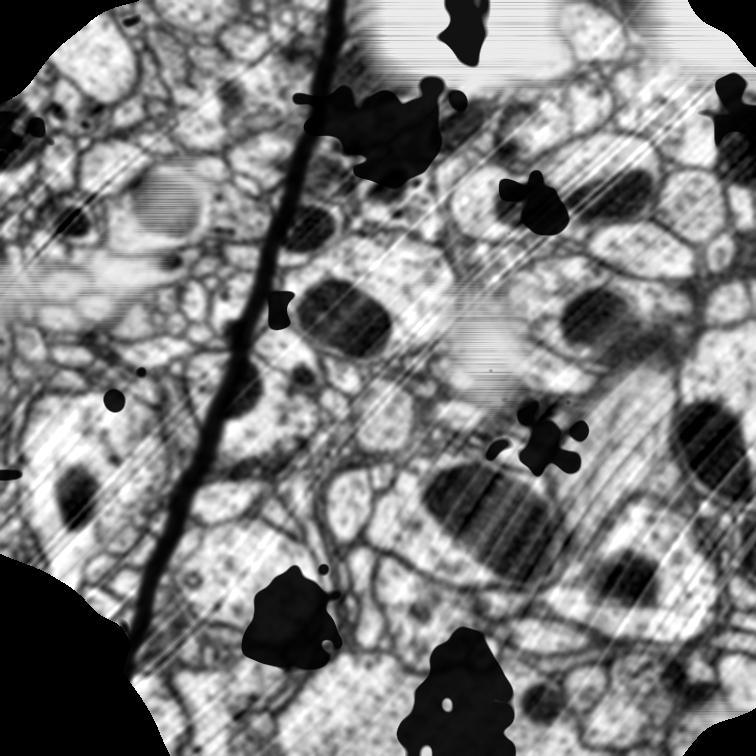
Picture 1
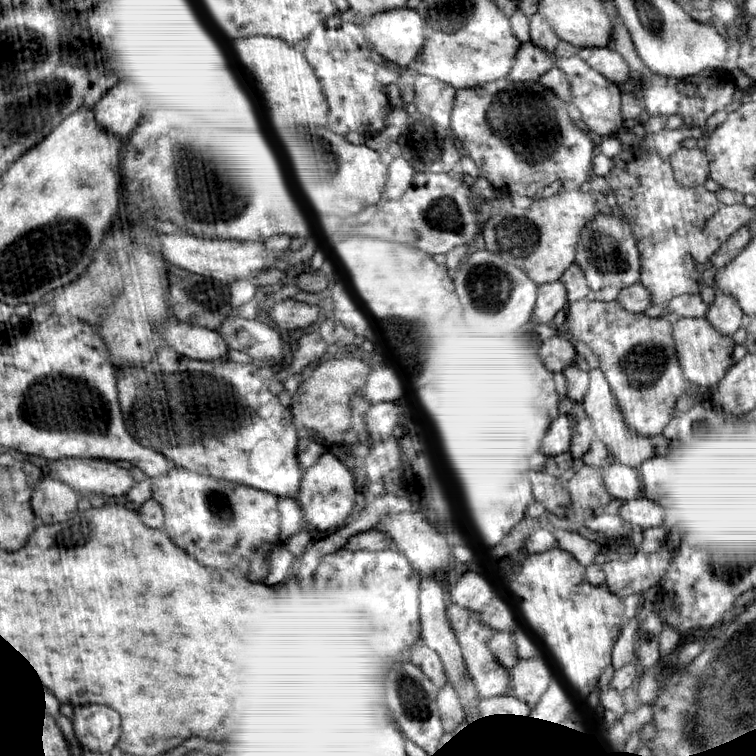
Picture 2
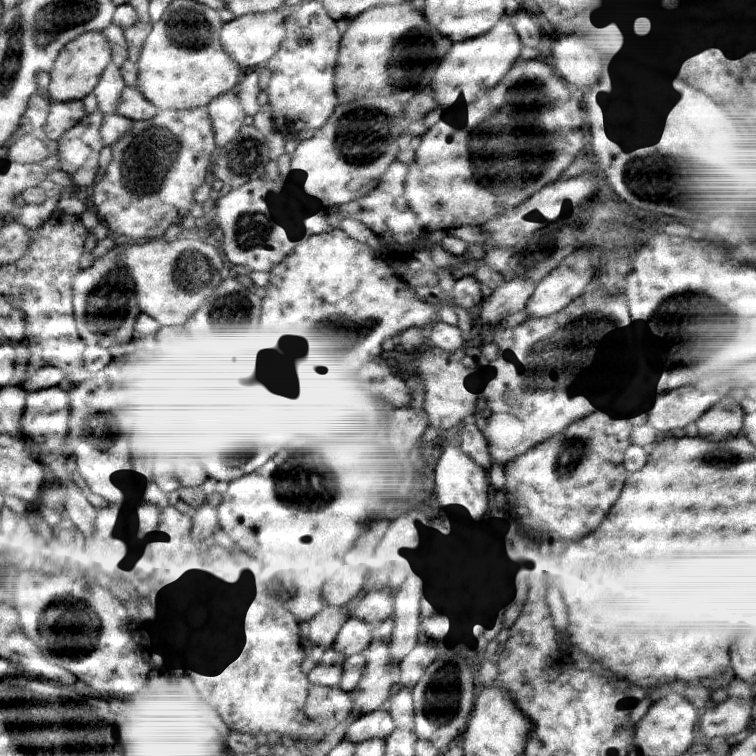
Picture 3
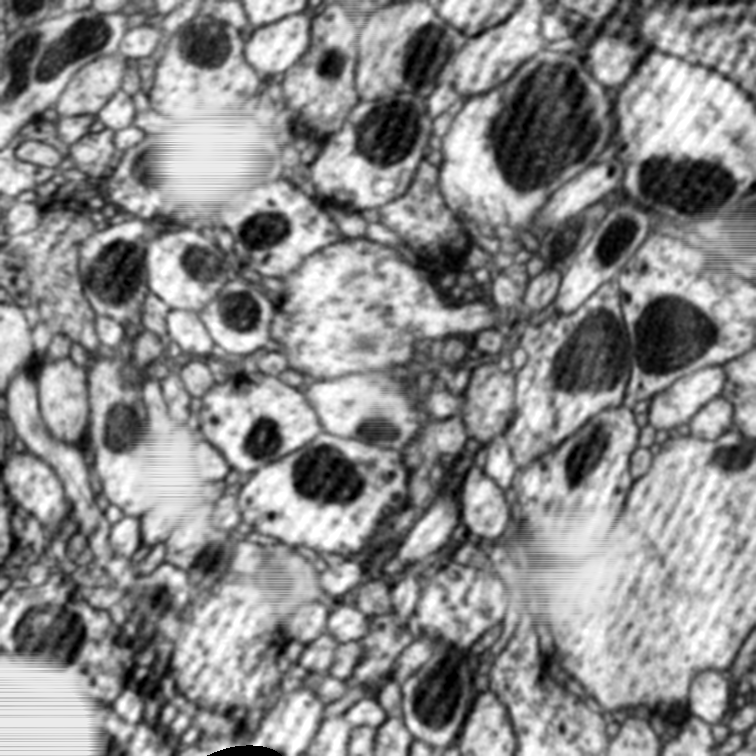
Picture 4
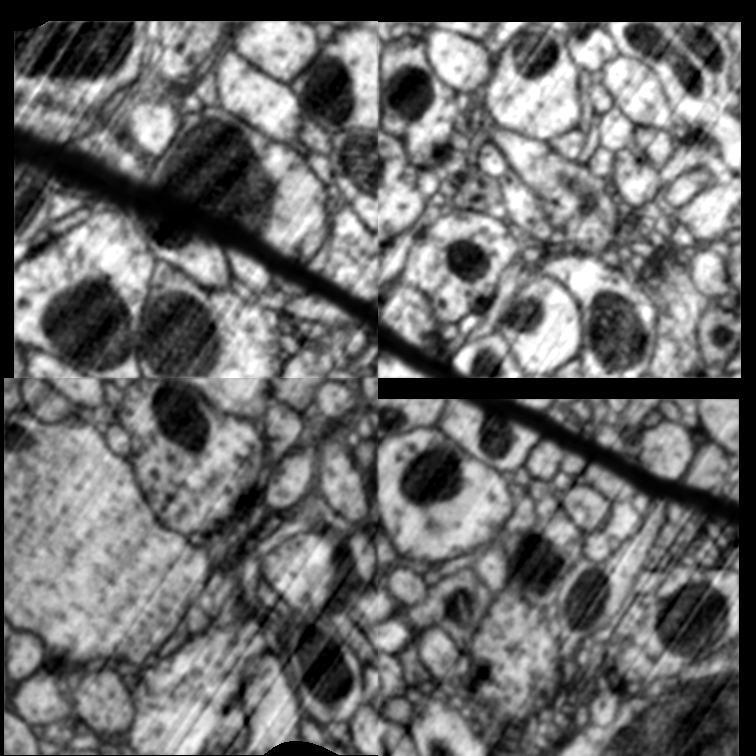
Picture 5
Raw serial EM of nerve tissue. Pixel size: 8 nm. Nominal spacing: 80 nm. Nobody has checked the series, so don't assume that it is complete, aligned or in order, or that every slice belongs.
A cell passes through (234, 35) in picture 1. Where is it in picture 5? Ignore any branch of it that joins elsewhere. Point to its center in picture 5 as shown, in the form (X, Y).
(708, 274)

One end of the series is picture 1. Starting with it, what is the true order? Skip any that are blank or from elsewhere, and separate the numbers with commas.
1, 2, 3, 4, 5

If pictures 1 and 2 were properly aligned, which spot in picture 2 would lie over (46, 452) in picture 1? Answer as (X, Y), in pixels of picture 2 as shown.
(594, 641)

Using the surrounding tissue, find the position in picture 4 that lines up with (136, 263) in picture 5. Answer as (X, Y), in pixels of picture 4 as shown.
(632, 281)

